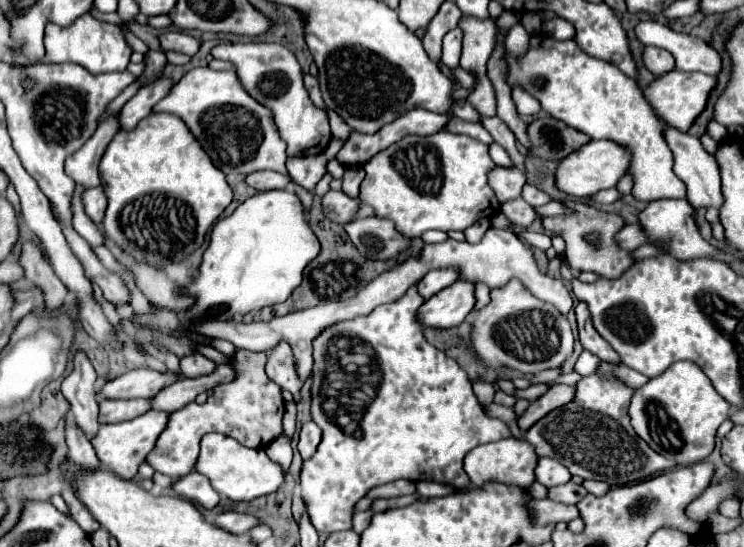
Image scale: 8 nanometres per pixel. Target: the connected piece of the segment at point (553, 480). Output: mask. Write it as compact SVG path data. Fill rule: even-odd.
M541 457L535 469L537 481L545 487L557 487L557 485L565 485L571 481L571 473L569 469L565 469L565 465L561 465L555 459L549 457Z

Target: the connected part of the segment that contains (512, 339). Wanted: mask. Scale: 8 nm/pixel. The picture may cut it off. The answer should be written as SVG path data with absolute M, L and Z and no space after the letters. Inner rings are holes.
M509 281L505 287L493 289L489 305L473 309L471 329L473 337L469 347L487 369L511 367L525 375L535 375L563 365L573 351L573 333L565 315L557 313L551 303L533 297L521 281Z

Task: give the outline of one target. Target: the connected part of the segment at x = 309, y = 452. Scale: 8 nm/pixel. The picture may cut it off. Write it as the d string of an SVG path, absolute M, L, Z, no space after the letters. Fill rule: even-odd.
M313 421L305 423L303 429L301 429L301 435L299 435L299 453L301 453L301 457L303 459L313 457L319 441L321 441L321 429Z

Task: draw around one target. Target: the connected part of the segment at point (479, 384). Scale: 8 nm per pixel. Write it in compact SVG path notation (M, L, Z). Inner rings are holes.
M475 381L473 383L473 391L479 399L479 403L483 407L487 407L489 403L493 403L493 395L495 395L495 387L491 383L483 383L483 381Z

